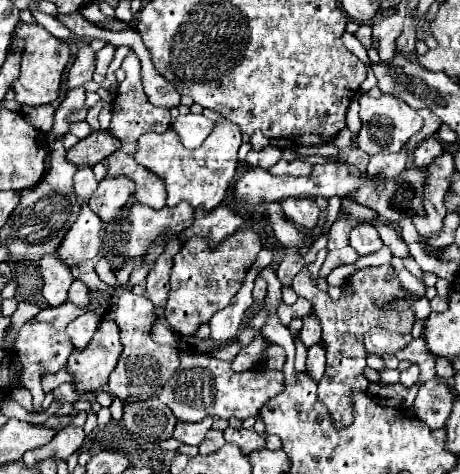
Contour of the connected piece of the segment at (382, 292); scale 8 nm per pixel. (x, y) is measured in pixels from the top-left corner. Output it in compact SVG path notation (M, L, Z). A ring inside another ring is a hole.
M392 265L366 267L356 271L352 275L352 289L348 289L348 293L342 293L338 301L332 301L326 291L320 291L312 283L306 269L302 269L292 279L292 289L300 297L306 297L312 303L312 309L322 323L322 341L326 343L326 371L322 375L322 381L318 383L317 395L332 413L336 425L350 425L352 407L348 401L348 393L352 393L354 389L362 389L362 391L368 389L368 379L364 377L364 367L366 367L366 349L362 343L364 333L370 327L386 327L396 333L410 333L414 325L412 317L396 317L396 313L380 313L380 309L376 309L380 301L388 301L392 293L404 293L404 289Z

